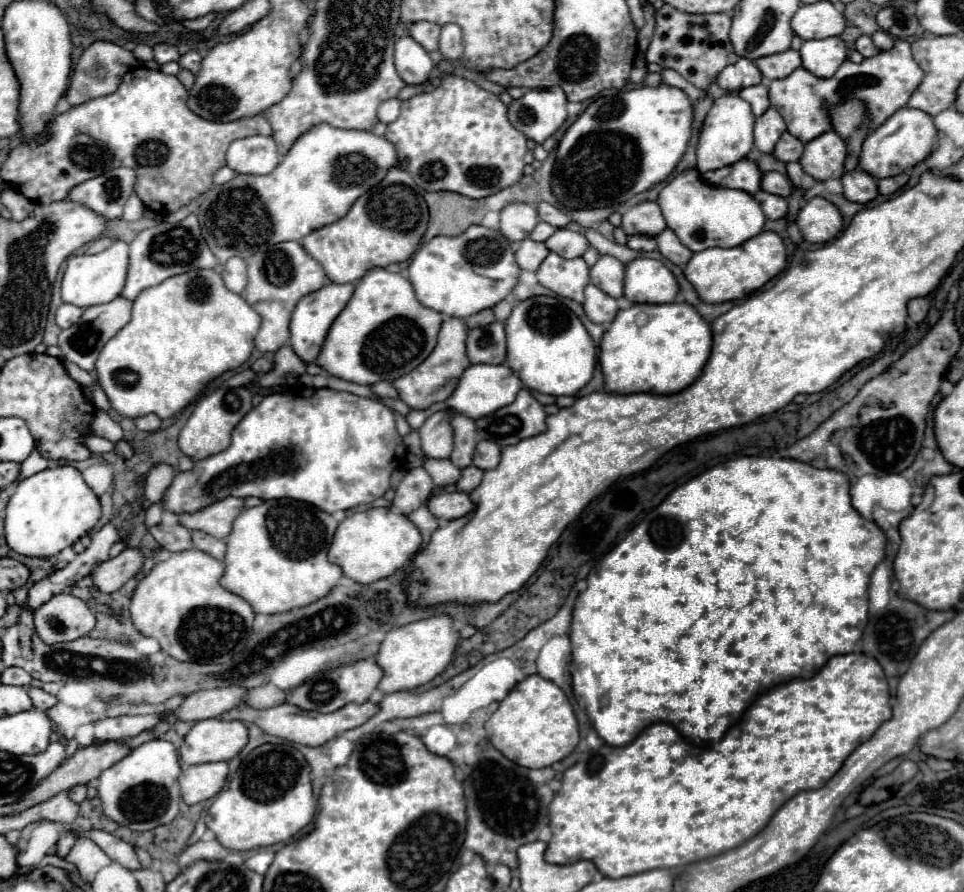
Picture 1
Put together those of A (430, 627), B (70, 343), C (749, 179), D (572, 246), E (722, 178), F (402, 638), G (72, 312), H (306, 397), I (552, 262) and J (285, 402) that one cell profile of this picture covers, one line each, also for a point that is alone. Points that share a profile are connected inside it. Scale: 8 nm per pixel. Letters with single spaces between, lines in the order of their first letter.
A F
B
C E
D
G
H J
I

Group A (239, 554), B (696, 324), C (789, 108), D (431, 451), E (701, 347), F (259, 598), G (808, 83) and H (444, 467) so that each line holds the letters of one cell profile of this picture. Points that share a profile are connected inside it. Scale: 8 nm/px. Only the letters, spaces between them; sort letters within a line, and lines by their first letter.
A F
B E
C G
D
H

